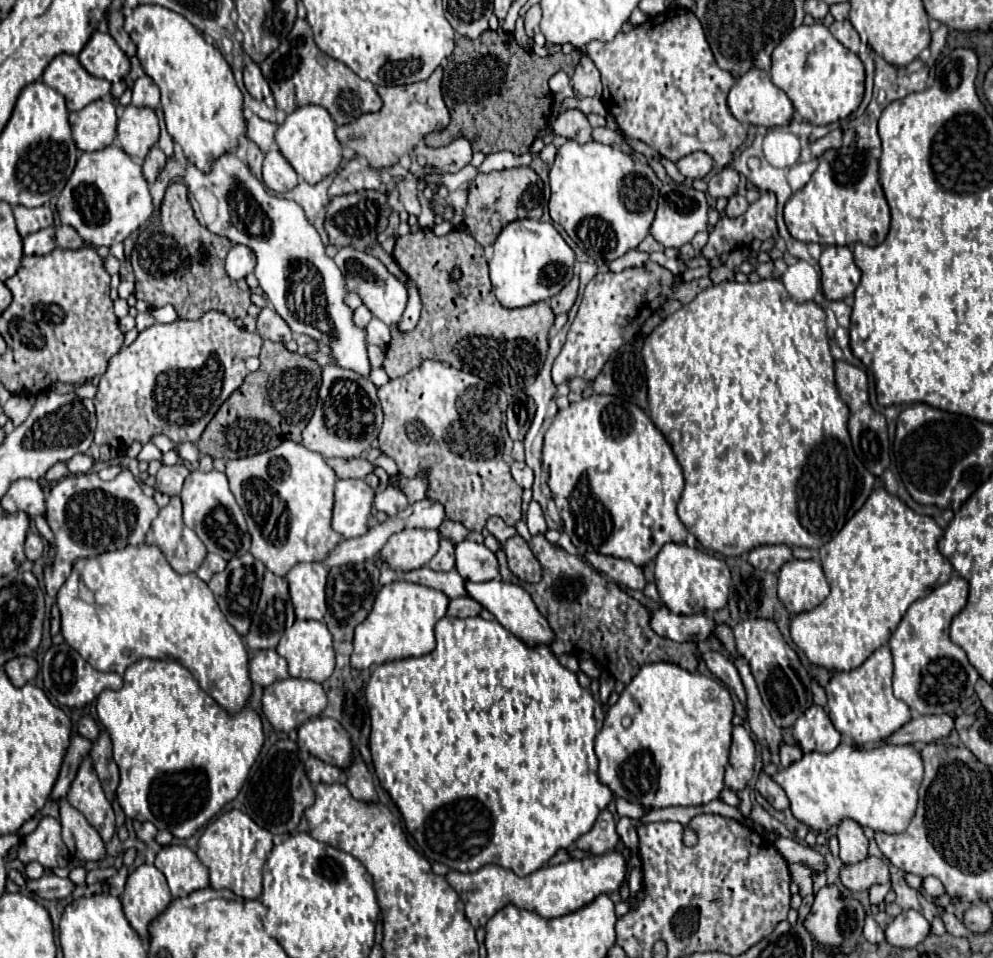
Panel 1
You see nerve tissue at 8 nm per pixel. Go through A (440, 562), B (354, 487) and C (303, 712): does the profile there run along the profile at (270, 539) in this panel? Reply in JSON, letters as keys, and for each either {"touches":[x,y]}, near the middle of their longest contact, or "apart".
{"A":"apart","B":{"touches":[332,512]},"C":"apart"}

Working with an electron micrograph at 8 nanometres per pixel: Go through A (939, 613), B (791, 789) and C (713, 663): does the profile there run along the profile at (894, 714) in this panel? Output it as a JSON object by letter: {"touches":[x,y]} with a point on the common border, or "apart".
{"A":{"touches":[891,682]},"B":{"touches":[861,745]},"C":"apart"}

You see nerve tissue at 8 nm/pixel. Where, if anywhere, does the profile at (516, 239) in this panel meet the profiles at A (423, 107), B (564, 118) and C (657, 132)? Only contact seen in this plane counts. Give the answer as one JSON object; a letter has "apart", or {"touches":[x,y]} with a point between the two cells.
{"A":"apart","B":"apart","C":"apart"}

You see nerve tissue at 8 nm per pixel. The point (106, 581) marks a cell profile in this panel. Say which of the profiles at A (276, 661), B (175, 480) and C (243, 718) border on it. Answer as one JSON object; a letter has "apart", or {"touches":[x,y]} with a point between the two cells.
{"A":{"touches":[248,670]},"B":"apart","C":{"touches":[193,676]}}

